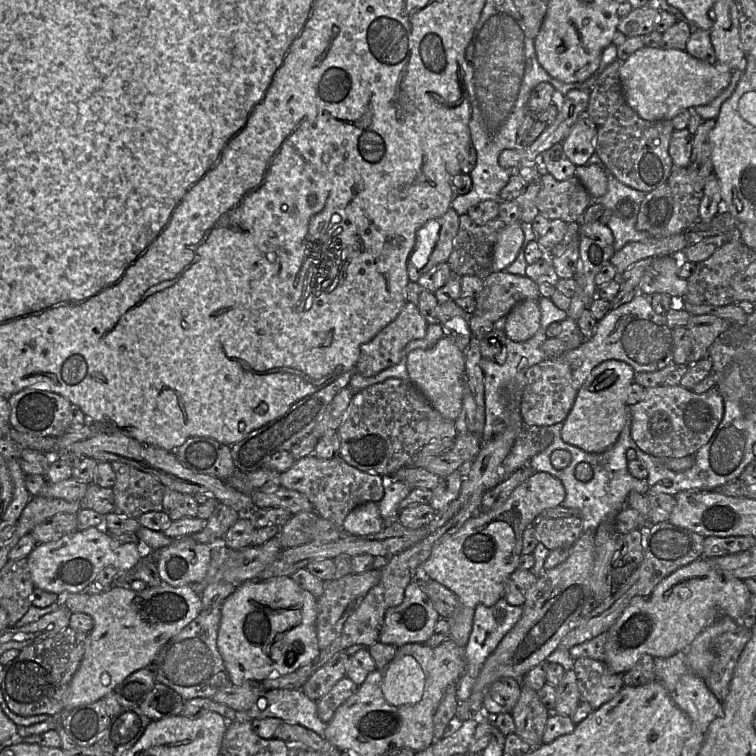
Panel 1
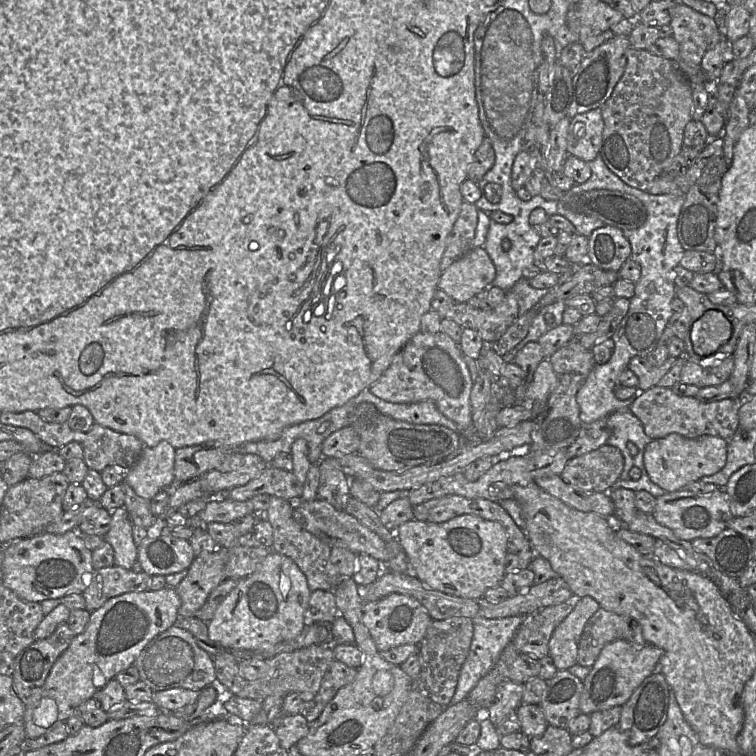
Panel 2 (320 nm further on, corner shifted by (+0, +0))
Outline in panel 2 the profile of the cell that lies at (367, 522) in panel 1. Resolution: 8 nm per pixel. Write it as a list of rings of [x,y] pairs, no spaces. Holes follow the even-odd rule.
[[[471,514],[459,515],[441,523],[411,519],[401,524],[394,532],[407,555],[411,572],[431,589],[457,597],[481,598],[487,589],[501,584],[505,575],[507,533],[498,521]]]

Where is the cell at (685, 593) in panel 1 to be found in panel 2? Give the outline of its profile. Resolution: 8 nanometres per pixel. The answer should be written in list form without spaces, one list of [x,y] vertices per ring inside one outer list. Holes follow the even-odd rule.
[[[626,640],[608,643],[601,650],[589,674],[583,680],[583,691],[580,697],[580,713],[590,715],[596,711],[622,707],[634,690],[657,668],[662,650],[654,645],[639,646]]]

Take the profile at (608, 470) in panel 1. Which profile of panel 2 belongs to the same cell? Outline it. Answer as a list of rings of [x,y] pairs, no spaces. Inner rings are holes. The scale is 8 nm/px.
[[[616,411],[596,422],[585,424],[585,428],[605,428],[611,433],[607,444],[617,447],[624,458],[624,466],[620,480],[628,480],[629,471],[635,465],[643,476],[647,476],[644,466],[645,447],[653,440],[646,435],[641,421],[630,411]],[[631,442],[636,445],[638,452],[631,456],[627,444]]]

